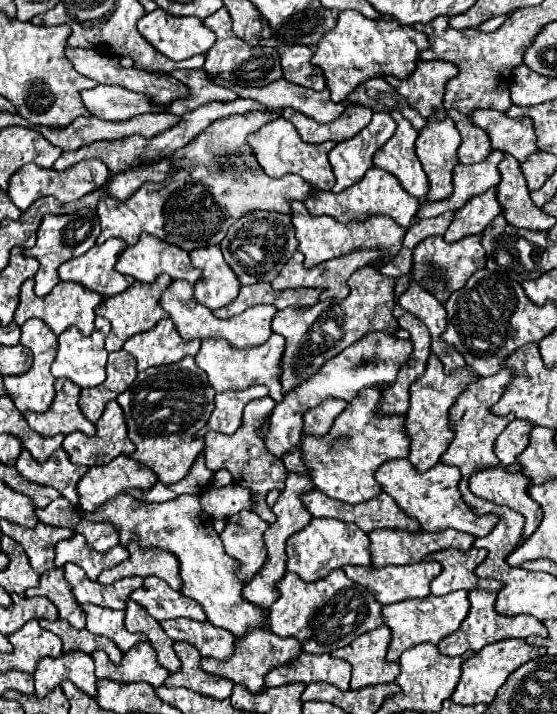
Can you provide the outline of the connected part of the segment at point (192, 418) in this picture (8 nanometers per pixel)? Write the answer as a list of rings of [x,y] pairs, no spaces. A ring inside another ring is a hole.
[[[184,357],[178,363],[152,367],[134,379],[126,393],[118,395],[118,405],[124,411],[128,437],[136,445],[132,459],[152,469],[160,483],[178,483],[192,467],[204,447],[194,435],[208,423],[214,411],[216,391],[206,379],[206,373],[196,365],[194,357]]]

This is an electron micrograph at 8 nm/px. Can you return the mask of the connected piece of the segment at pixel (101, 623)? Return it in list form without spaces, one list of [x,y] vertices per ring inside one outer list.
[[[84,605],[86,611],[86,629],[94,635],[104,635],[112,639],[122,653],[126,653],[130,647],[148,641],[146,635],[142,633],[130,633],[124,627],[124,611],[114,611],[114,609],[102,609],[98,605]]]

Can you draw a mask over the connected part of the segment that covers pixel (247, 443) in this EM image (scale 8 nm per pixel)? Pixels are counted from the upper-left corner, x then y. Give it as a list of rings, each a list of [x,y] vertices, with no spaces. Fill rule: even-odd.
[[[264,397],[264,399],[256,399],[254,403],[248,403],[248,407],[244,409],[244,419],[240,429],[236,431],[236,435],[220,435],[220,433],[208,433],[206,435],[206,447],[204,447],[206,463],[212,471],[218,469],[228,469],[234,475],[236,483],[242,483],[246,487],[250,487],[250,491],[254,491],[254,495],[258,495],[258,503],[254,503],[254,513],[258,513],[264,521],[274,523],[276,515],[272,513],[272,509],[266,505],[266,493],[272,489],[282,489],[284,481],[286,481],[286,467],[282,465],[282,461],[272,455],[266,449],[266,443],[260,439],[260,435],[256,433],[258,423],[262,423],[262,419],[266,419],[272,409],[274,409],[274,399]]]

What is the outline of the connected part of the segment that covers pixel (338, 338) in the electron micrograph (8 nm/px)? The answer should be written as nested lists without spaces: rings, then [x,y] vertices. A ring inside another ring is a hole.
[[[362,267],[348,279],[350,295],[346,301],[322,301],[314,307],[288,307],[278,311],[272,323],[272,331],[286,337],[286,351],[282,359],[282,387],[284,393],[298,387],[306,377],[318,371],[318,365],[326,363],[342,349],[358,341],[368,331],[396,333],[398,323],[392,315],[394,309],[394,277],[386,277],[374,267]],[[346,321],[346,323],[344,323]]]

